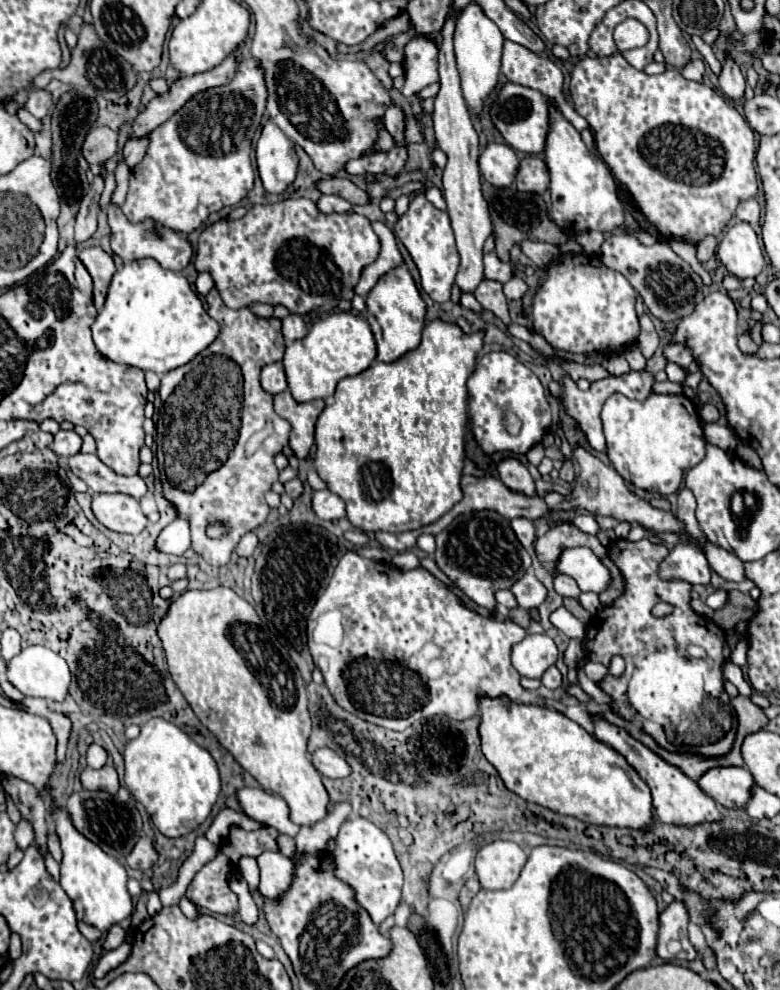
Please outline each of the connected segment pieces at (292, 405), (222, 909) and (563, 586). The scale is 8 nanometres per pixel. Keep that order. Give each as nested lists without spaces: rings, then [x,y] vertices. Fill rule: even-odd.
[[[289,390],[281,392],[275,396],[275,412],[289,420],[293,430],[289,436],[289,446],[295,452],[295,456],[301,460],[309,454],[309,448],[313,446],[313,432],[315,432],[315,422],[321,410],[325,408],[323,400],[313,400],[313,402],[295,402]]]
[[[233,824],[229,828],[229,836],[227,840],[219,846],[217,850],[217,856],[207,862],[197,874],[195,878],[191,880],[189,888],[187,888],[187,894],[185,898],[189,902],[193,902],[195,906],[199,906],[201,910],[205,912],[211,912],[211,914],[223,914],[223,916],[229,916],[229,918],[235,918],[237,916],[237,894],[233,894],[233,890],[229,888],[229,880],[231,876],[239,876],[241,870],[239,870],[239,860],[243,856],[251,856],[251,858],[257,858],[259,854],[271,850],[271,852],[279,852],[279,844],[277,844],[277,838],[279,838],[279,832],[271,826],[261,826],[257,830],[243,830],[241,826]]]
[[[563,574],[555,576],[555,580],[553,580],[553,588],[555,588],[557,594],[561,594],[561,596],[569,596],[569,598],[577,598],[577,596],[581,594],[579,586],[575,584],[575,580],[569,578],[569,576],[563,576]]]

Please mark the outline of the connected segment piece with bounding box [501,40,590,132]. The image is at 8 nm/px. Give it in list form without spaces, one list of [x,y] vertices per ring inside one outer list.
[[[505,40],[505,44],[503,44],[503,64],[501,64],[501,72],[507,76],[507,80],[517,82],[517,84],[527,86],[527,88],[533,88],[533,90],[539,90],[539,92],[551,96],[553,100],[557,100],[558,108],[561,110],[563,116],[565,116],[579,132],[590,128],[585,118],[579,116],[573,106],[570,105],[565,100],[563,94],[561,94],[561,88],[563,88],[563,74],[561,74],[561,70],[557,68],[557,64],[553,64],[549,58],[543,58],[543,56],[531,52],[531,50],[525,50],[525,46],[521,46],[521,44],[517,44],[517,42]]]

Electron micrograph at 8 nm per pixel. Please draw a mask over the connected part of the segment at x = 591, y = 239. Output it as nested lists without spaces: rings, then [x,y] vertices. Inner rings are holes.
[[[591,230],[591,232],[581,232],[579,234],[581,236],[581,246],[585,248],[585,252],[589,252],[589,254],[595,254],[597,250],[599,250],[599,246],[601,246],[601,242],[603,242],[603,238],[605,238],[605,234],[603,232],[597,232],[597,230]]]

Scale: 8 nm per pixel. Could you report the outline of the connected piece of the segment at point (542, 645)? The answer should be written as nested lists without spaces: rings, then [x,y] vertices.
[[[527,634],[513,646],[511,660],[521,676],[541,680],[541,674],[557,662],[557,646],[547,634]]]

